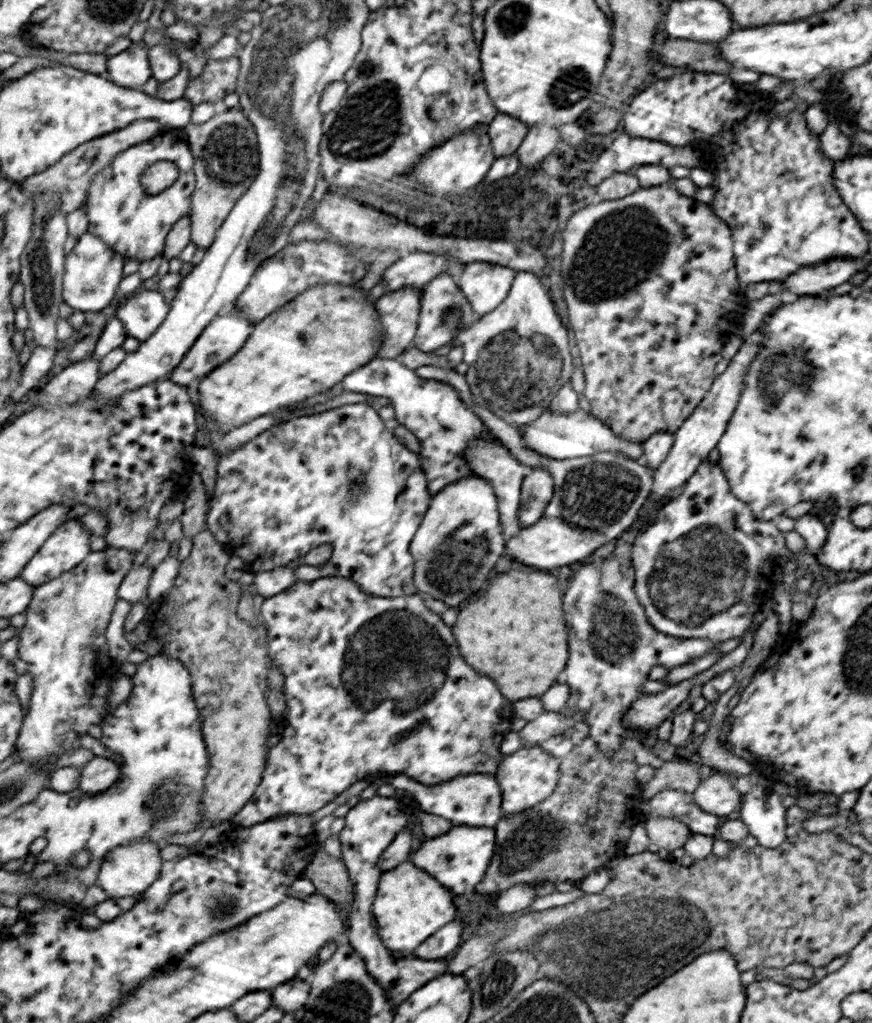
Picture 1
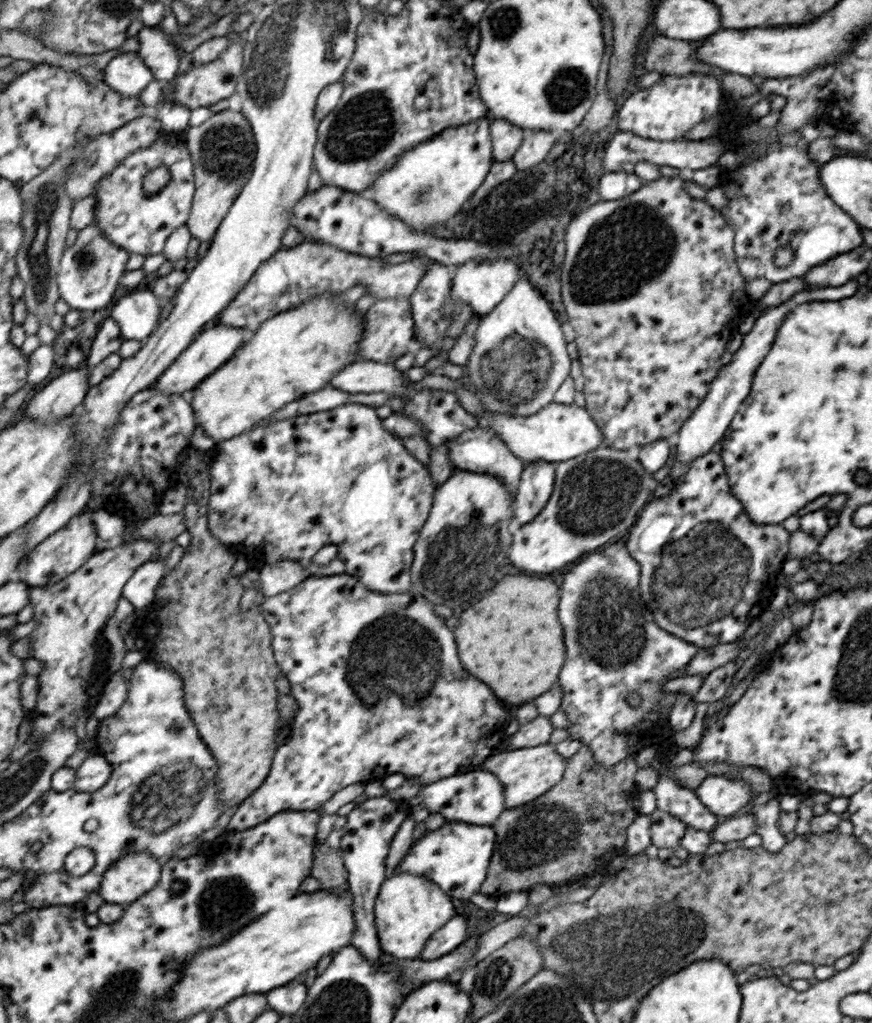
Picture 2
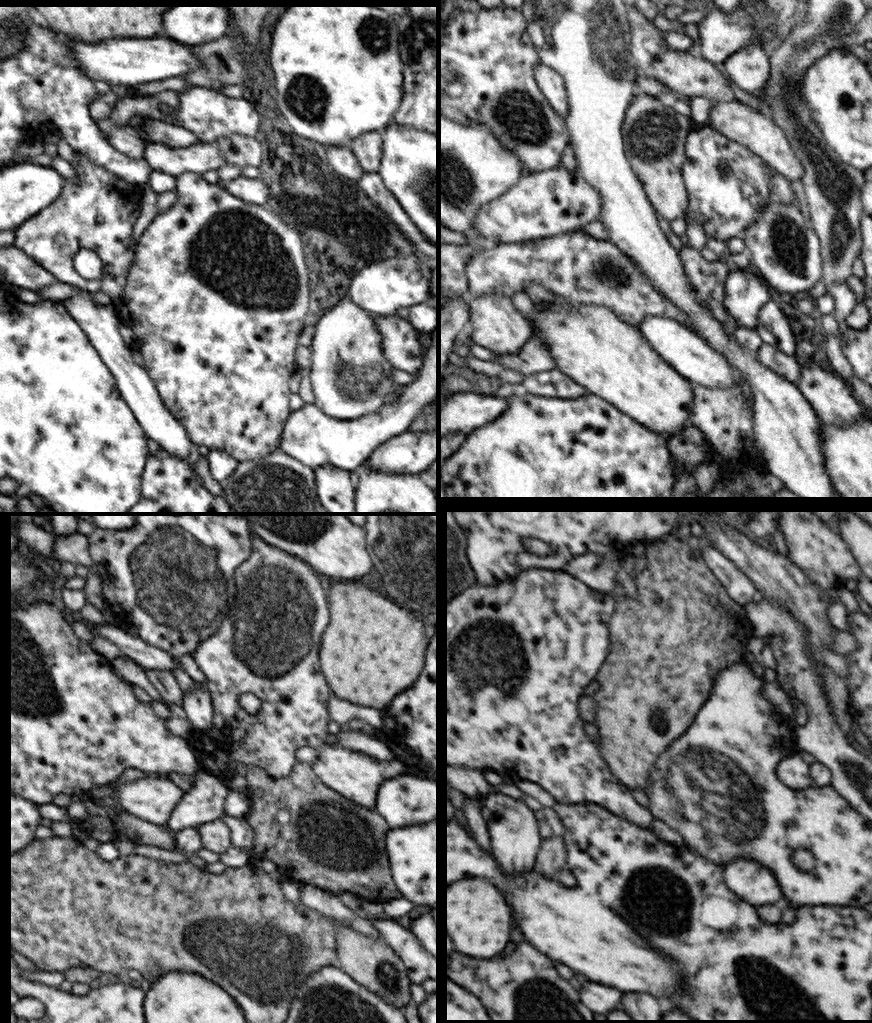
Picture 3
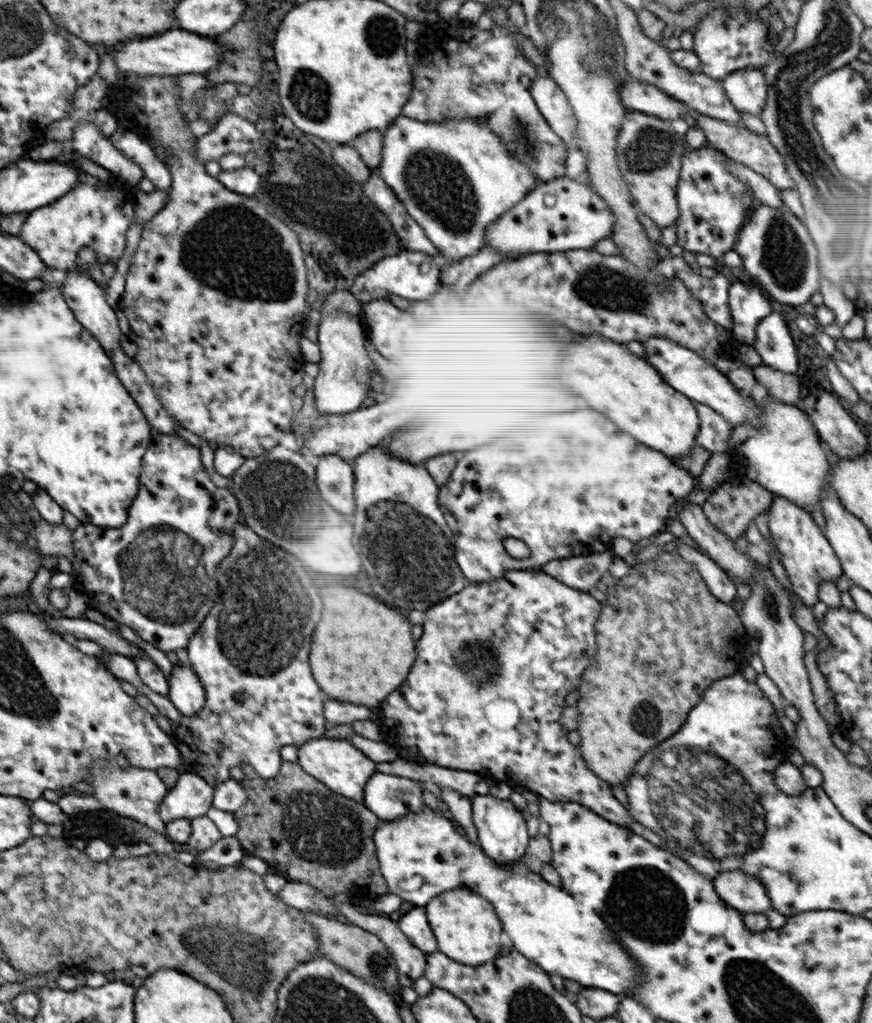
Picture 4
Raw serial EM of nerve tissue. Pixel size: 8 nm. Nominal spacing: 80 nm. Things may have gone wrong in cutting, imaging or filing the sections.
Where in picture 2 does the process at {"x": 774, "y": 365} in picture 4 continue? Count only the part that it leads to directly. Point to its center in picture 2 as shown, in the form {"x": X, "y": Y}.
{"x": 106, "y": 342}

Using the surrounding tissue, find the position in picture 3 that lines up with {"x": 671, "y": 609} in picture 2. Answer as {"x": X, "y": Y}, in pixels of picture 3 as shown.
{"x": 211, "y": 613}

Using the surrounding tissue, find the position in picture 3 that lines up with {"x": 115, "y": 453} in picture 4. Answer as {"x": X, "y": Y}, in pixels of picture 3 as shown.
{"x": 114, "y": 460}

